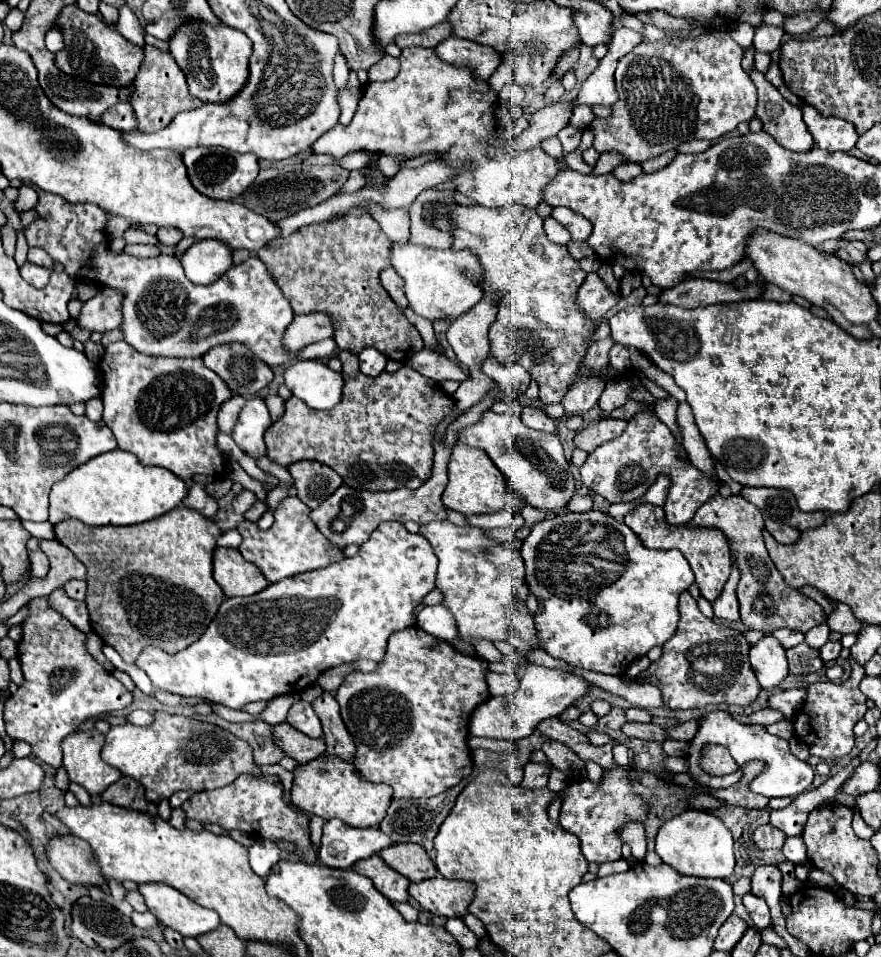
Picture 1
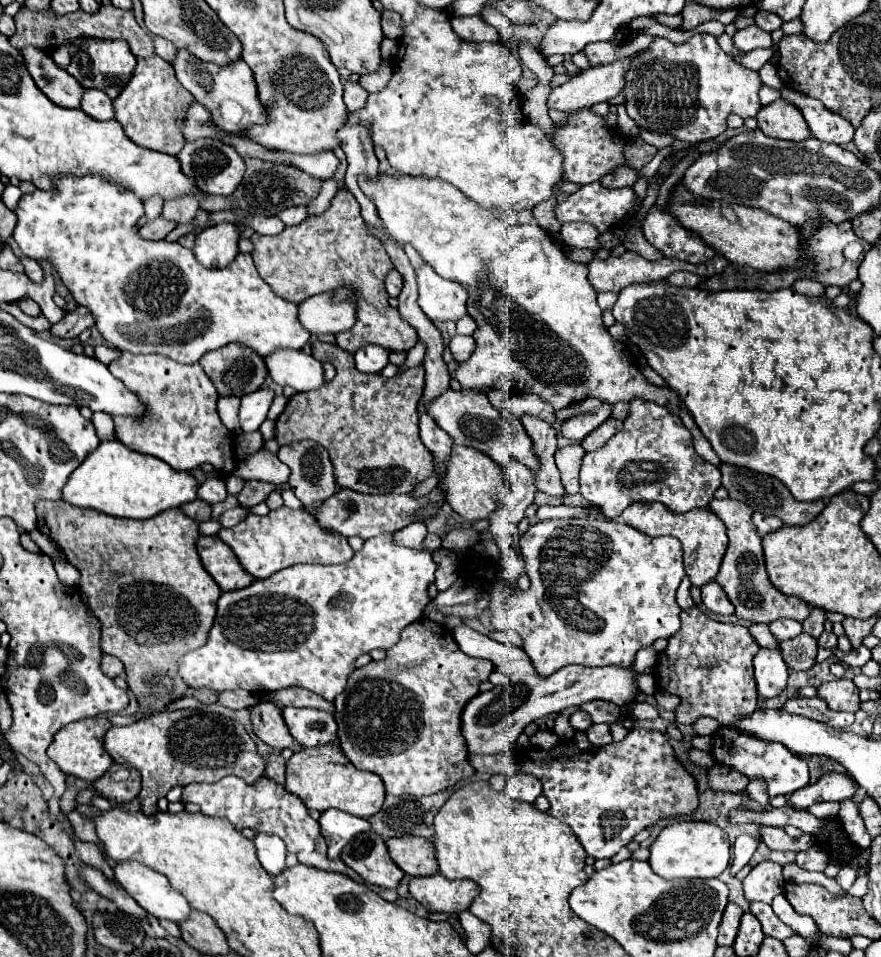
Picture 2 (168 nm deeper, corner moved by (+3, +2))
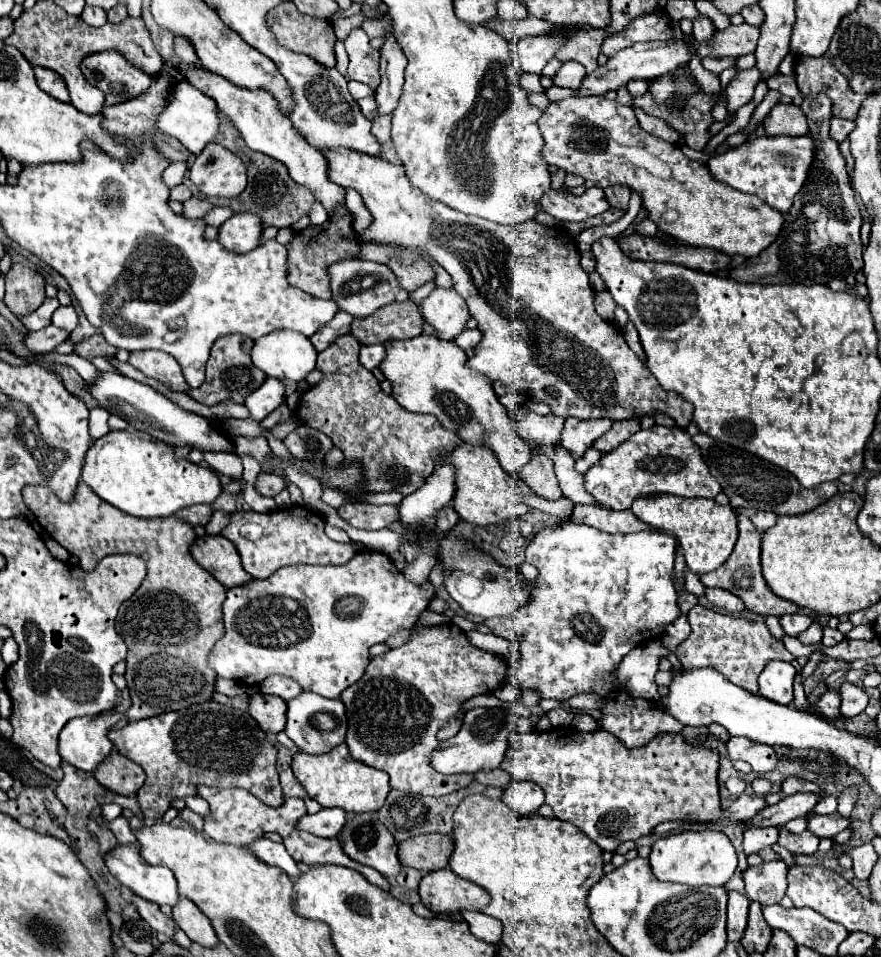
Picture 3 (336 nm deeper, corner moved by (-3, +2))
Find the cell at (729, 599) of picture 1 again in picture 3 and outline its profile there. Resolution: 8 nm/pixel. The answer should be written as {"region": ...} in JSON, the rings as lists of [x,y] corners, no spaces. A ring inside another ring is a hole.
{"region":[[[707,589],[705,597],[707,597],[715,607],[725,609],[725,611],[729,611],[729,613],[739,613],[739,611],[745,609],[743,601],[741,601],[739,597],[735,597],[733,593],[725,591],[725,589]]]}

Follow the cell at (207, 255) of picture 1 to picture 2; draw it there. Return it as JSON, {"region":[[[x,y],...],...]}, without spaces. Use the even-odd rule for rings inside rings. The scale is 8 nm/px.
{"region":[[[219,223],[215,227],[203,229],[197,235],[193,255],[205,269],[227,267],[239,253],[237,241],[239,241],[239,227],[231,223]]]}

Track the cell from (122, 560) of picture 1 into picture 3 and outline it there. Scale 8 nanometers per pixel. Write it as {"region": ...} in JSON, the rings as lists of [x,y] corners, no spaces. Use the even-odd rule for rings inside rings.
{"region":[[[79,481],[73,501],[65,503],[57,499],[57,495],[47,489],[47,485],[25,485],[23,501],[31,509],[31,513],[37,517],[41,527],[67,551],[75,553],[79,557],[79,567],[93,569],[97,561],[105,555],[115,553],[135,553],[143,557],[147,563],[147,577],[141,583],[139,591],[121,605],[115,629],[123,637],[127,645],[127,689],[131,695],[133,705],[127,709],[127,717],[131,721],[155,717],[167,711],[179,711],[195,703],[211,701],[215,693],[215,671],[209,667],[207,657],[213,649],[213,645],[223,637],[225,627],[221,619],[221,603],[225,601],[225,587],[203,567],[199,567],[189,547],[195,541],[195,531],[191,525],[179,521],[177,517],[167,519],[137,519],[133,515],[127,515],[113,505],[105,503],[101,497],[97,497],[83,481]]]}

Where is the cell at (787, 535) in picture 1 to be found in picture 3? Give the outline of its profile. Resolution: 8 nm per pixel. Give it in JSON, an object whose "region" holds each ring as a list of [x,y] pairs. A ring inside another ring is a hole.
{"region":[[[737,509],[741,515],[747,515],[751,519],[751,523],[759,529],[759,531],[765,531],[769,529],[771,525],[775,525],[777,521],[777,515],[775,513],[769,513],[769,511],[755,511],[755,509]]]}

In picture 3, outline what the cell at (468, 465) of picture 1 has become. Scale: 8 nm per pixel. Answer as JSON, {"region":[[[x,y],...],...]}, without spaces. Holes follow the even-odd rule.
{"region":[[[463,443],[459,447],[455,447],[455,451],[451,453],[451,463],[455,467],[455,495],[453,495],[453,507],[455,511],[469,523],[473,525],[491,525],[491,523],[501,523],[509,517],[513,517],[513,505],[523,503],[545,511],[549,515],[559,517],[561,521],[567,521],[573,513],[573,503],[567,497],[561,497],[559,501],[547,501],[547,499],[539,499],[535,497],[535,493],[529,491],[529,487],[517,477],[507,473],[497,457],[493,453],[489,453],[487,447],[483,445],[471,445],[471,443]]]}

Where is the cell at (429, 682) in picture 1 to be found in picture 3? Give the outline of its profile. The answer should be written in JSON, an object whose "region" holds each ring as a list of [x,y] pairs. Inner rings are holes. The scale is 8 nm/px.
{"region":[[[455,623],[425,627],[417,631],[405,645],[395,647],[387,651],[385,655],[373,657],[365,675],[343,691],[341,701],[347,707],[347,719],[349,719],[349,731],[347,731],[347,745],[353,759],[359,759],[361,763],[381,769],[389,773],[391,787],[403,789],[407,793],[415,795],[447,795],[451,791],[457,791],[461,787],[467,787],[467,783],[473,781],[473,775],[451,775],[443,777],[441,773],[433,773],[433,769],[427,765],[427,753],[439,745],[437,731],[453,717],[457,715],[463,701],[475,697],[475,695],[487,695],[493,693],[497,687],[505,683],[505,679],[513,675],[513,661],[489,651],[481,651],[475,645],[469,643],[467,633],[459,629]]]}

